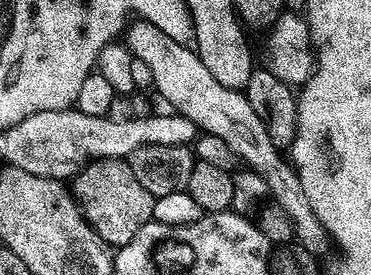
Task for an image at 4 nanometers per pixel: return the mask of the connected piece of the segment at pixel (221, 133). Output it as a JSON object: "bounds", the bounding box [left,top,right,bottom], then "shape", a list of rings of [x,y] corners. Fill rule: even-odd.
{"bounds":[125,29,331,259],"shape":[[[158,29],[142,30],[128,30],[125,41],[132,56],[146,63],[148,78],[151,77],[158,93],[171,103],[174,112],[191,119],[191,123],[195,123],[202,134],[210,133],[211,136],[218,137],[222,146],[233,151],[246,166],[251,167],[252,172],[259,174],[265,180],[268,196],[277,200],[274,201],[276,208],[282,209],[293,220],[296,244],[318,259],[324,258],[329,245],[331,247],[329,232],[325,230],[315,211],[311,211],[311,203],[307,203],[307,195],[303,191],[297,170],[286,158],[285,161],[281,158],[284,157],[282,150],[271,143],[271,135],[267,135],[263,119],[255,115],[244,92],[219,83],[207,67],[203,66],[193,49],[167,38]]]}

